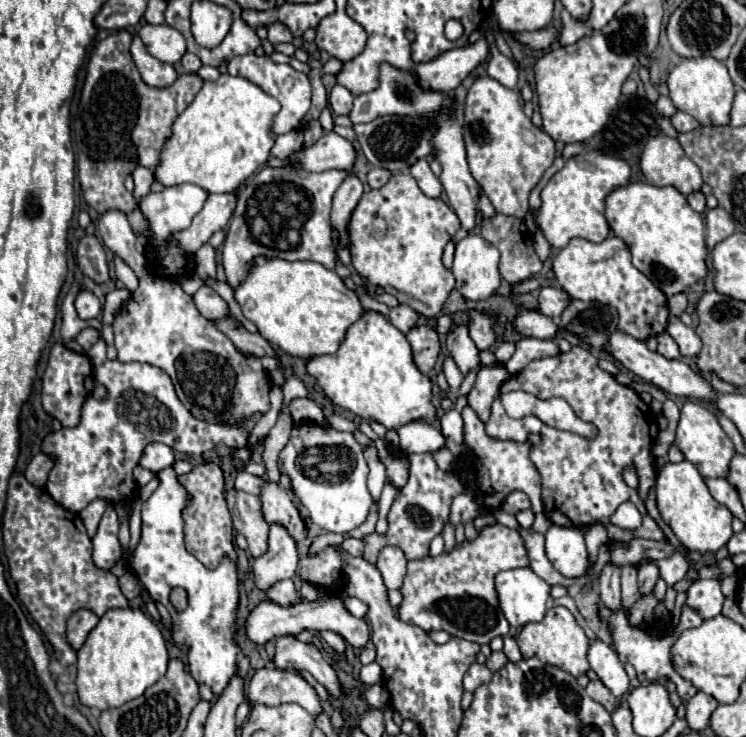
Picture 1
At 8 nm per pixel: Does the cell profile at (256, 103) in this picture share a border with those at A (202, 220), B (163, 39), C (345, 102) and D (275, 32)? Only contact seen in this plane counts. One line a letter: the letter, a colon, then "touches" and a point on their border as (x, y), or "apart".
A: touches (224, 192)
B: apart
C: apart
D: apart

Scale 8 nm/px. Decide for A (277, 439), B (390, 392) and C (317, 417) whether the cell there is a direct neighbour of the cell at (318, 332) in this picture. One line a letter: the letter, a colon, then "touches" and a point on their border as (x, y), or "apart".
A: apart
B: touches (341, 340)
C: apart

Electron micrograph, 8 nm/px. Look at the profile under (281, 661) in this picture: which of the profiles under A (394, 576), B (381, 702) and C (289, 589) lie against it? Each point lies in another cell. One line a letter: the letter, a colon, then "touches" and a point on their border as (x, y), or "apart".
A: apart
B: apart
C: apart

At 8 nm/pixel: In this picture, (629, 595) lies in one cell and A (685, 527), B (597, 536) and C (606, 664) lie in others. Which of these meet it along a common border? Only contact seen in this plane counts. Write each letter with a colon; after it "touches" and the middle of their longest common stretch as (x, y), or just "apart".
A: apart
B: apart
C: apart

